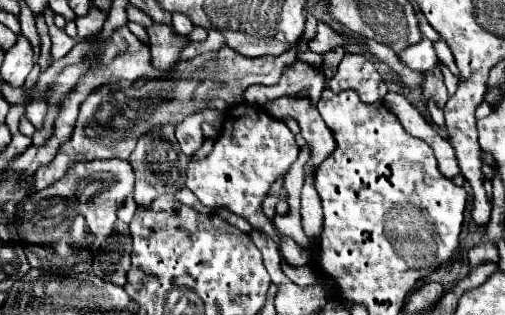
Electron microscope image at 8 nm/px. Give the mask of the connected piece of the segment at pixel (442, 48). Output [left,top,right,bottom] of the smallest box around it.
[435,41,461,79]

